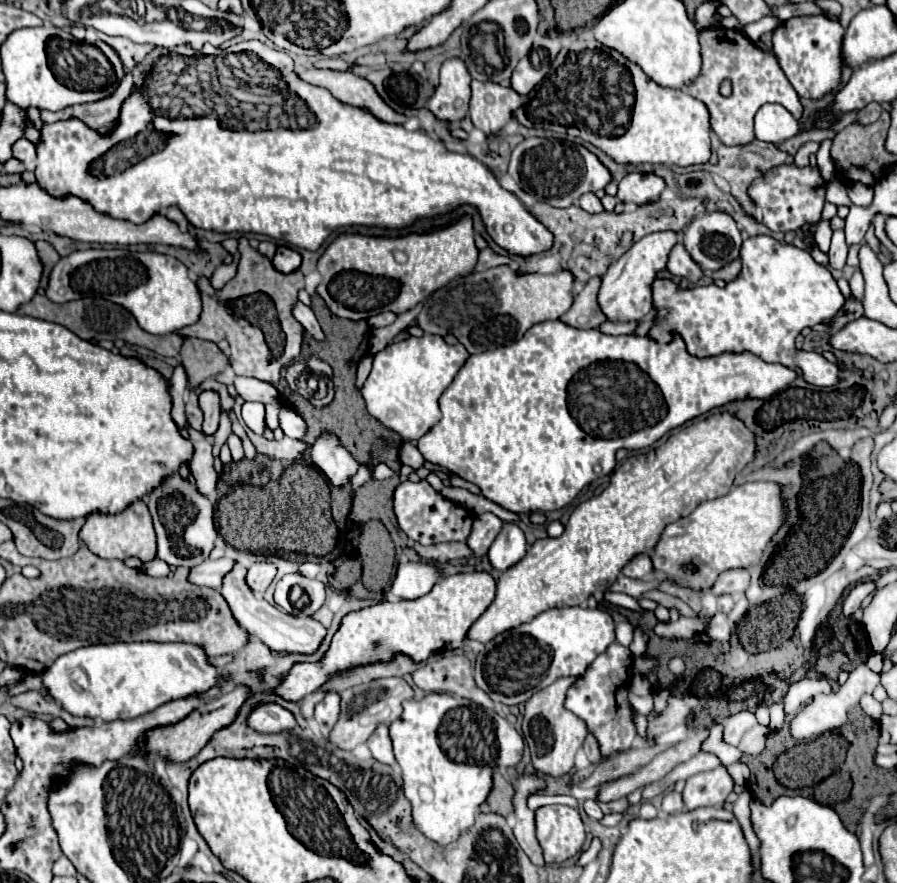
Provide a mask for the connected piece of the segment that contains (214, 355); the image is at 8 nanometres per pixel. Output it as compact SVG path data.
M186 338L180 350L180 356L188 372L190 388L196 388L206 378L216 376L230 366L228 356L214 342L208 342L208 340Z

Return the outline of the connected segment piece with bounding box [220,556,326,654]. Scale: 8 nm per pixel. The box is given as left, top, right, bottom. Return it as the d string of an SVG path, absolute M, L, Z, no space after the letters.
M238 556L238 562L234 564L234 570L230 570L230 574L226 574L226 578L222 580L222 590L220 594L224 596L224 600L228 602L236 622L248 630L252 636L260 638L268 648L272 650L286 650L286 652L300 652L300 654L314 654L318 650L318 646L322 644L322 640L326 638L326 628L312 618L298 618L298 616L290 616L284 614L282 610L278 610L276 606L268 604L262 596L252 594L252 590L248 588L244 576L248 570L248 560L250 556Z

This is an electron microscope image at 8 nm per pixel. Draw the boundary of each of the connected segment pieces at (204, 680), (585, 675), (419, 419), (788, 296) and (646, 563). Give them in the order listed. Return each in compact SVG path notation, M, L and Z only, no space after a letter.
M114 642L114 644L98 644L98 646L86 646L86 648L78 648L72 650L64 656L60 656L44 674L44 688L56 698L56 702L62 704L64 710L68 710L74 716L90 716L90 718L100 718L104 722L114 722L114 720L132 720L138 716L144 716L152 710L156 710L162 704L174 702L174 700L182 700L182 698L190 698L190 696L198 696L198 694L206 694L210 688L214 688L220 682L220 672L214 664L210 664L210 658L206 654L206 650L202 650L202 646L194 646L194 644L160 644L160 642Z
M614 642L574 680L574 686L570 686L566 692L566 710L574 712L578 718L582 718L582 722L586 722L586 730L596 738L602 758L612 758L618 752L628 752L638 734L634 724L634 716L638 712L628 700L630 682L632 652L626 646Z
M432 334L390 342L384 350L372 354L372 370L362 388L368 412L404 440L422 438L440 420L438 398L450 386L468 356L462 344L450 346L442 336Z
M754 236L744 240L742 246L742 274L726 284L724 288L718 288L716 284L710 286L698 286L694 290L678 290L670 280L656 280L654 282L654 306L658 308L658 324L648 332L658 342L668 342L672 332L678 332L688 346L688 352L694 356L716 356L722 352L752 352L760 356L766 362L780 362L784 366L792 364L802 372L804 380L816 386L834 386L838 382L838 368L836 364L828 362L824 356L816 352L796 352L794 340L796 336L808 328L814 326L826 318L836 316L846 298L842 296L836 280L832 282L832 274L820 264L816 264L808 250L794 248L792 244L778 242L772 236Z
M638 554L636 558L632 558L632 560L624 566L622 574L628 576L628 578L634 578L634 580L642 580L644 576L654 574L654 566L652 566L652 562L650 562L650 556Z

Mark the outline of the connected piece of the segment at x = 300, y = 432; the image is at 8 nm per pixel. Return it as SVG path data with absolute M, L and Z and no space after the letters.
M282 410L280 412L280 428L290 438L302 438L308 430L302 416L298 416L294 410Z

